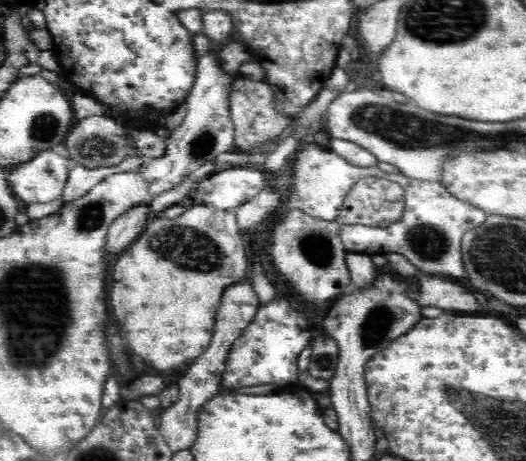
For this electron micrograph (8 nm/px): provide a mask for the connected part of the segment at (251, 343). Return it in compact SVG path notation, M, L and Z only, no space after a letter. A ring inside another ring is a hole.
M273 299L265 305L261 303L253 321L230 347L220 383L221 391L265 383L290 385L297 382L300 372L297 360L301 350L309 346L313 339L311 331L313 329L309 328L307 320L293 310L287 301Z

